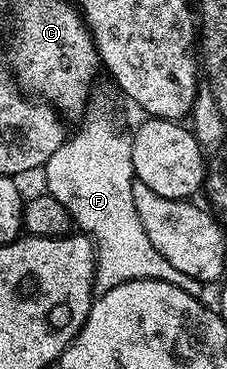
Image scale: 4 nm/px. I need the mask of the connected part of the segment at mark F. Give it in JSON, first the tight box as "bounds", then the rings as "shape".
{"bounds":[43,77,187,294],"shape":[[[98,77],[89,91],[88,104],[81,117],[84,125],[75,136],[70,135],[63,146],[51,154],[43,169],[44,191],[63,202],[74,225],[92,240],[97,250],[97,265],[93,271],[93,290],[97,294],[115,290],[115,286],[123,286],[123,282],[132,280],[162,280],[171,286],[182,286],[187,280],[180,270],[175,270],[175,266],[167,262],[167,258],[163,258],[163,254],[159,254],[159,250],[155,250],[155,246],[151,246],[151,238],[147,238],[147,230],[143,230],[143,222],[139,222],[139,214],[135,211],[135,198],[131,198],[135,179],[134,162],[131,159],[133,137],[118,126],[115,118],[115,110],[123,105],[122,100],[121,89],[110,77]]]}

